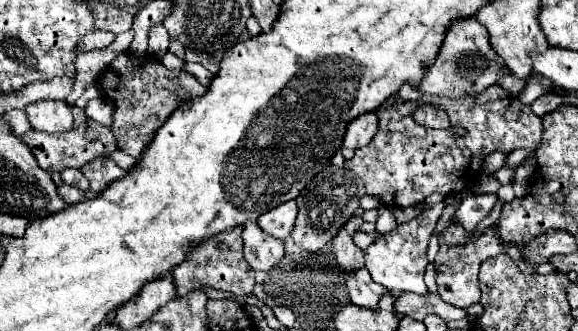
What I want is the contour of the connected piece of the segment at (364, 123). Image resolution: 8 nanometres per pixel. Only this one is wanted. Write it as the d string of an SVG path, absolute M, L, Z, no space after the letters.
M365 114L363 118L357 118L355 122L351 122L351 126L347 128L347 134L343 138L343 146L357 150L367 146L367 142L371 142L371 138L375 136L379 126L377 114Z

